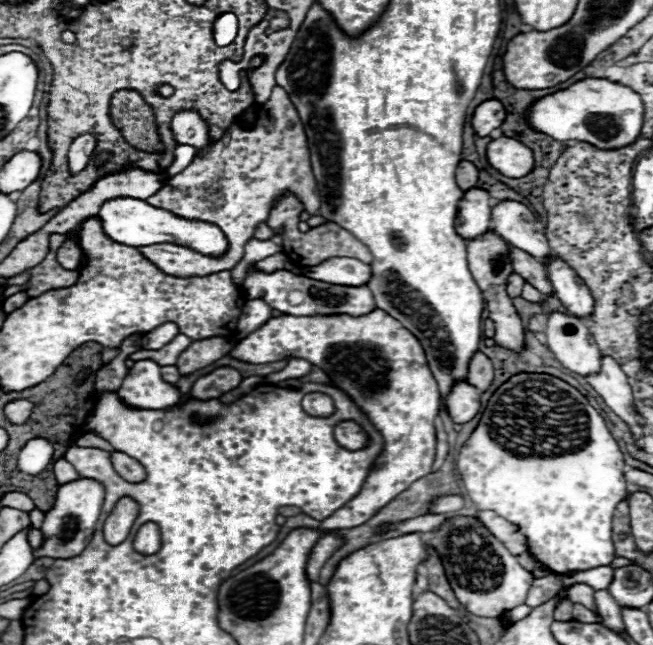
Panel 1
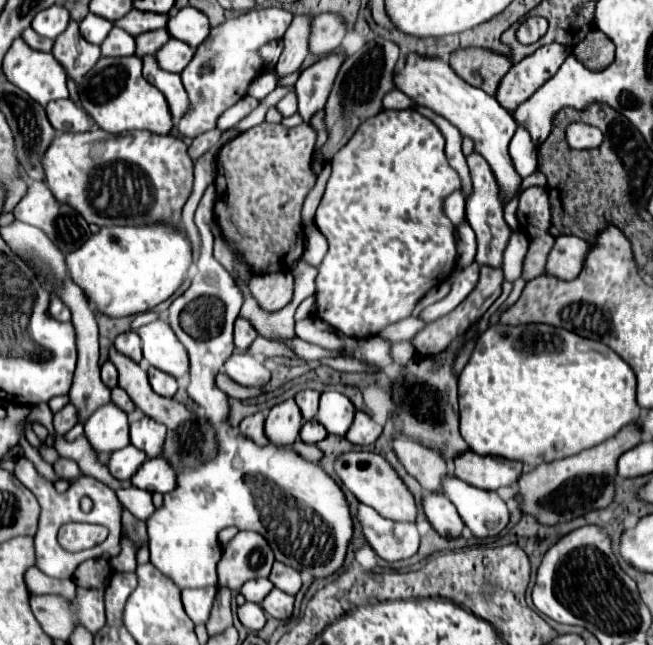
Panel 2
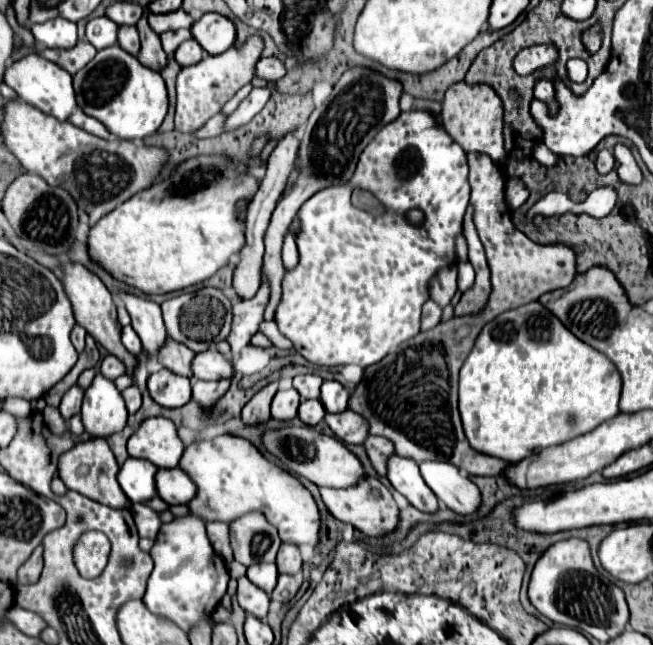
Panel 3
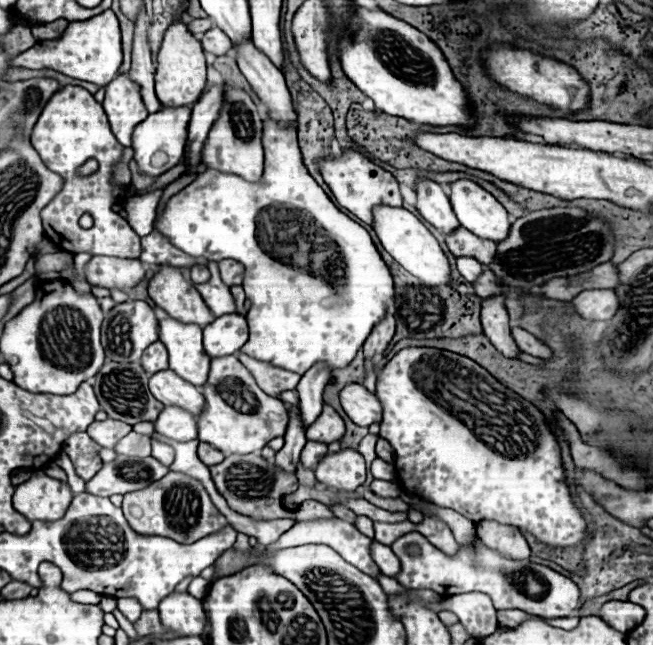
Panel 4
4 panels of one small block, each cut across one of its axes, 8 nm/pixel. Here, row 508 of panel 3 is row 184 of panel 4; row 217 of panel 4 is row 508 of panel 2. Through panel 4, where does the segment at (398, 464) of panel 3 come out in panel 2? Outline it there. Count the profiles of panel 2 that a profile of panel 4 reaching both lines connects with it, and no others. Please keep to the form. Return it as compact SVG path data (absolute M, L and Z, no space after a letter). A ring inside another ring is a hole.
M428 490L422 492L422 508L432 524L432 528L446 538L456 538L462 534L464 522L460 520L458 512L454 510L454 504L446 500L444 494L430 494Z

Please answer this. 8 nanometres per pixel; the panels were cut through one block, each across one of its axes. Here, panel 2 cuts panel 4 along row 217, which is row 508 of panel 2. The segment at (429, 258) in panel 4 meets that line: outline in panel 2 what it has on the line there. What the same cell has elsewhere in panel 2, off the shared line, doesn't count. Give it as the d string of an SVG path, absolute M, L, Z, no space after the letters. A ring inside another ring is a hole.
M344 452L334 460L334 472L342 480L342 484L362 502L378 510L384 518L390 520L414 520L416 518L416 502L392 466L374 452Z

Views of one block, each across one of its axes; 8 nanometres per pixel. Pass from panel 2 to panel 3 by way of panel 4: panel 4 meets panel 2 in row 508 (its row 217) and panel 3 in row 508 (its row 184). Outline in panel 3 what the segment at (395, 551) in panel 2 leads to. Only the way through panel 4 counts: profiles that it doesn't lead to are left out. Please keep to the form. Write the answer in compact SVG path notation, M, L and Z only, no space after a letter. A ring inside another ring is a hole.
M364 478L354 488L342 488L342 490L320 488L320 494L322 494L322 500L334 518L338 518L340 522L352 524L356 530L360 530L366 536L380 538L380 536L386 536L388 532L394 532L398 526L400 510L396 506L390 490L386 486L382 486L376 478L372 478L372 484Z

